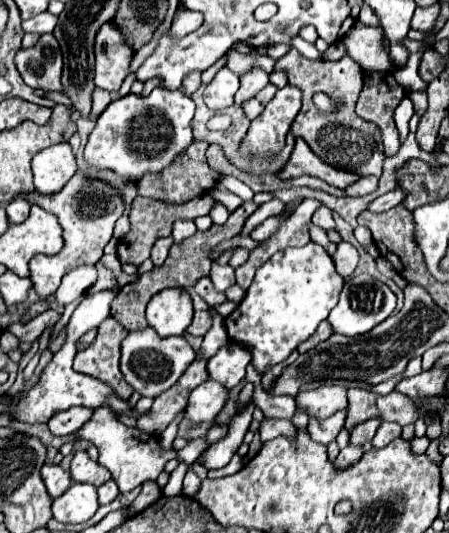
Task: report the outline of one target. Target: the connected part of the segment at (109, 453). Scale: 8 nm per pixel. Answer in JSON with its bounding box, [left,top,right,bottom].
[77,408,176,492]

